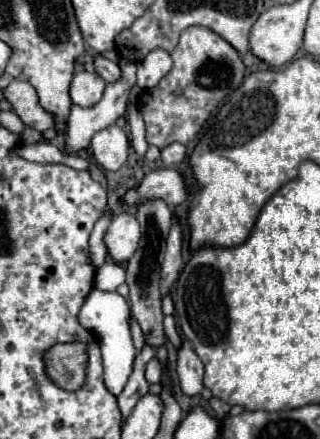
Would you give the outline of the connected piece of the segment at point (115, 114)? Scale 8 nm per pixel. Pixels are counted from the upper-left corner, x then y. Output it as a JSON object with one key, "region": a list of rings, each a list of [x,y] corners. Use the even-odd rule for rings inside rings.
{"region":[[[121,60],[123,80],[115,84],[107,84],[103,98],[91,106],[81,108],[73,106],[69,114],[69,132],[65,130],[65,150],[67,152],[83,152],[89,148],[89,142],[95,132],[111,126],[125,114],[127,98],[131,86],[135,86],[135,64],[129,60]]]}

